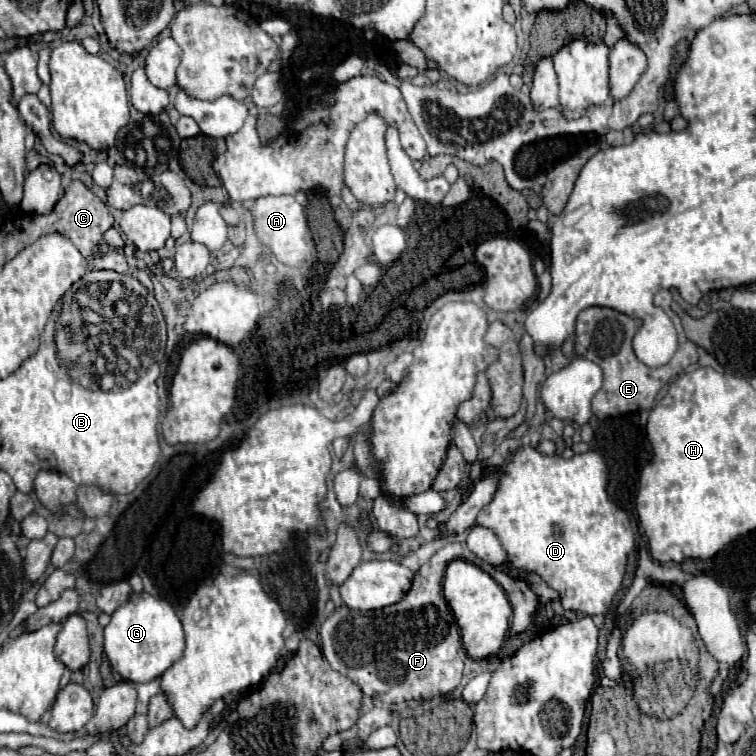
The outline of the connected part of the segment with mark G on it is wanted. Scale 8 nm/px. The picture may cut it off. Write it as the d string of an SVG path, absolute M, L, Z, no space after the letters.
M132 594L104 628L104 652L126 682L142 684L160 678L184 652L184 630L172 604L150 594Z

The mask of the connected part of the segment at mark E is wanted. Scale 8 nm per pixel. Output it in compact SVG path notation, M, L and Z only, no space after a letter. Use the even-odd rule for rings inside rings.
M660 290L654 296L654 304L660 306L672 318L672 322L678 330L678 350L676 350L674 358L662 368L648 368L640 360L634 360L632 338L634 338L634 332L640 328L640 320L628 318L626 314L612 310L612 308L604 308L604 306L590 306L590 308L586 308L578 314L574 356L588 356L588 360L596 362L604 372L604 384L596 392L596 396L592 398L592 414L598 420L604 420L604 418L610 418L610 416L620 416L620 414L626 414L626 412L652 408L654 398L664 388L664 384L668 384L672 378L676 378L678 372L696 364L696 360L698 360L696 346L684 336L682 324L678 322L678 314L672 312L670 302L672 302L672 296L670 296L668 290Z

